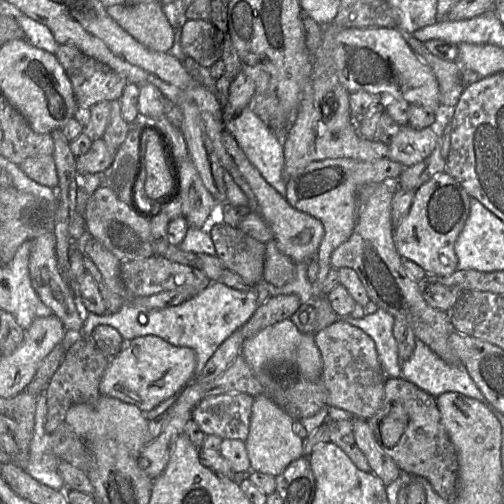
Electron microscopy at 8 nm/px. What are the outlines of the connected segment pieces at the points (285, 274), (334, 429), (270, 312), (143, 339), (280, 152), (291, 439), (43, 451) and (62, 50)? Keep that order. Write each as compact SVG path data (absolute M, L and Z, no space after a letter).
M274 239L266 243L263 279L276 287L282 287L295 277L295 264L276 246Z
M327 419L326 424L330 433L330 441L340 447L359 470L371 472L365 455L356 444L352 421Z
M296 294L270 297L258 306L253 316L241 327L245 340L270 325L291 318L300 306L301 301Z
M154 335L136 337L109 360L99 391L101 395L117 398L146 413L180 393L194 379L195 366L196 354L191 348L171 345Z
M249 107L233 115L225 115L223 113L223 123L266 181L284 196L286 192L286 180L283 178L284 142Z
M266 395L254 397L245 446L250 468L277 477L293 461L303 457L303 439L293 431L294 419Z
M45 390L36 401L33 435L25 471L40 484L56 491L63 491L65 485L58 472L58 465L61 460L51 452L50 434L46 433L44 429L46 413Z
M68 44L58 45L55 53L73 89L76 102L90 108L102 101L121 98L127 80L106 64Z

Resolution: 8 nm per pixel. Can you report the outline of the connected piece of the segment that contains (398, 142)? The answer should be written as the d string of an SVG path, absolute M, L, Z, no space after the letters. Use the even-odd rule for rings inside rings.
M403 125L388 145L388 158L409 168L426 159L435 149L437 142L436 129L427 127L416 130L409 125Z

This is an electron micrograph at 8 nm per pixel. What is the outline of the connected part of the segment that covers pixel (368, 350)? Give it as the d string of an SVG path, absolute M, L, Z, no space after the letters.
M342 318L315 332L314 337L322 357L320 379L327 389L327 406L348 411L357 418L371 418L382 403L387 378L373 339Z

